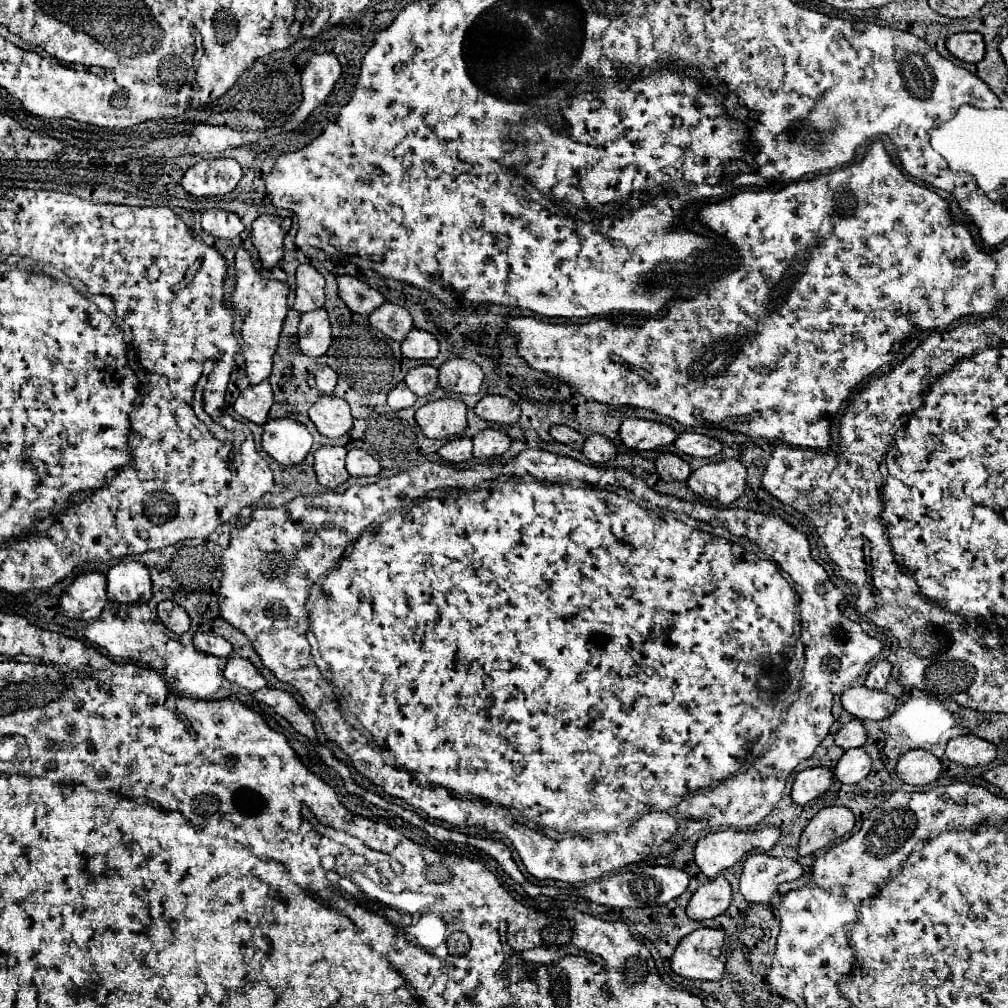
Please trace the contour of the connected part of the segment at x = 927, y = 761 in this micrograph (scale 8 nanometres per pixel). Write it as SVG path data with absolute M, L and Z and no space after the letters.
M908 750L900 756L896 772L906 784L930 784L938 780L942 770L942 762L930 754L928 750Z

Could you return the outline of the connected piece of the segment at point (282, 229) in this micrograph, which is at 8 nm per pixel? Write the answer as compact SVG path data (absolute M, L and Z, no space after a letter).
M262 214L252 224L250 240L258 250L264 268L272 268L284 254L284 236L290 230L290 218Z

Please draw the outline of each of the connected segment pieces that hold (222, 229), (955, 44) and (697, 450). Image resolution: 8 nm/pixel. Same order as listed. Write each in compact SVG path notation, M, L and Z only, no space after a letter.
M212 208L202 214L202 228L218 238L230 240L230 238L236 238L244 230L244 224L234 212Z
M962 32L954 34L946 40L946 48L952 56L962 62L980 62L984 58L984 38L978 32Z
M692 432L680 434L680 436L674 440L674 446L676 446L680 452L684 452L684 454L702 456L702 458L716 456L716 454L720 454L720 450L722 450L722 442L720 442L720 440L710 438L710 436L704 436L704 434L692 434Z

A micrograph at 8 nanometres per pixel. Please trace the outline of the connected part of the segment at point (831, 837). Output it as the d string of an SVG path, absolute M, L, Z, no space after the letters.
M844 806L822 808L800 836L800 856L810 856L820 848L830 846L834 840L842 838L854 828L854 814Z

